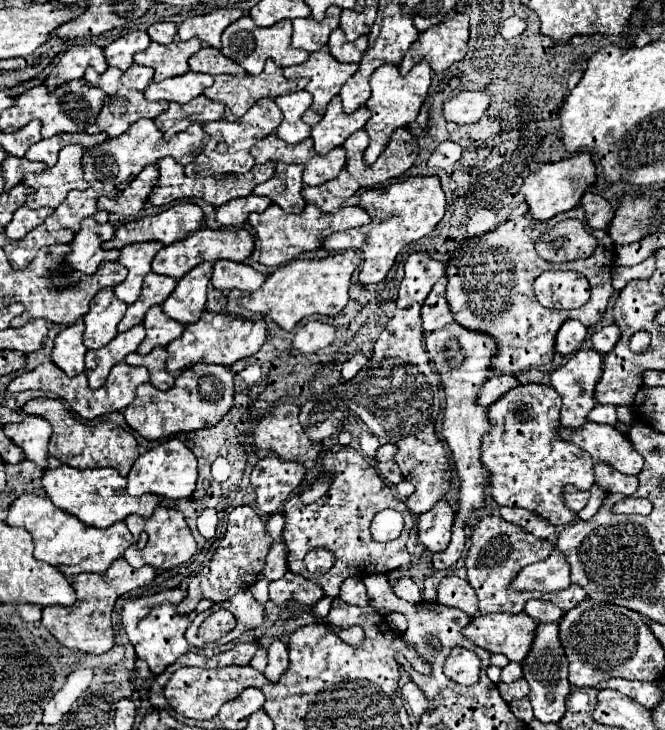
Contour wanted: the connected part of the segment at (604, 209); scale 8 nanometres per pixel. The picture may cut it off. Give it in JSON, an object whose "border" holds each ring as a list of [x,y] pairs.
{"border":[[[586,192],[582,196],[582,202],[580,206],[586,210],[586,216],[588,216],[588,224],[592,228],[602,228],[606,230],[614,218],[614,210],[612,206],[598,194],[592,194],[592,192]]]}

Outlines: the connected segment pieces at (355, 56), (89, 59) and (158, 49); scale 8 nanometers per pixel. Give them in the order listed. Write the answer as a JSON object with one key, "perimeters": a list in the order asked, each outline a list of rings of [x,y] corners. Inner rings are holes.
{"perimeters":[[[[336,28],[330,34],[328,48],[330,48],[330,54],[338,62],[360,62],[360,58],[364,56],[364,52],[368,48],[368,36],[360,36],[360,40],[348,42],[346,36],[344,36],[344,32],[340,28]]],[[[88,44],[88,46],[72,46],[62,58],[60,62],[54,66],[52,74],[46,80],[46,86],[50,92],[54,92],[58,86],[72,82],[72,80],[80,80],[86,72],[86,68],[92,66],[98,74],[102,74],[108,64],[104,58],[102,48],[98,48],[96,44]]],[[[192,38],[188,42],[172,42],[172,44],[156,44],[152,42],[148,46],[148,50],[138,52],[134,56],[136,64],[142,66],[150,66],[154,68],[154,82],[162,82],[166,78],[174,78],[174,76],[182,76],[186,74],[188,68],[188,60],[190,56],[194,56],[198,50],[202,48],[202,42]]]]}

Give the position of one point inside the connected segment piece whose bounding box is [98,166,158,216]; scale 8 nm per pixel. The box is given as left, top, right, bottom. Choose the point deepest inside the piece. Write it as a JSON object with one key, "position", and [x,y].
{"position":[130,202]}

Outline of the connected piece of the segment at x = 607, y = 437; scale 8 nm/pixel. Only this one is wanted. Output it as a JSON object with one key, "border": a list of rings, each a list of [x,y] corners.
{"border":[[[590,420],[580,428],[568,428],[560,424],[558,436],[560,440],[568,440],[586,450],[592,460],[604,462],[622,474],[636,476],[644,466],[644,460],[634,446],[608,424],[596,424]]]}

